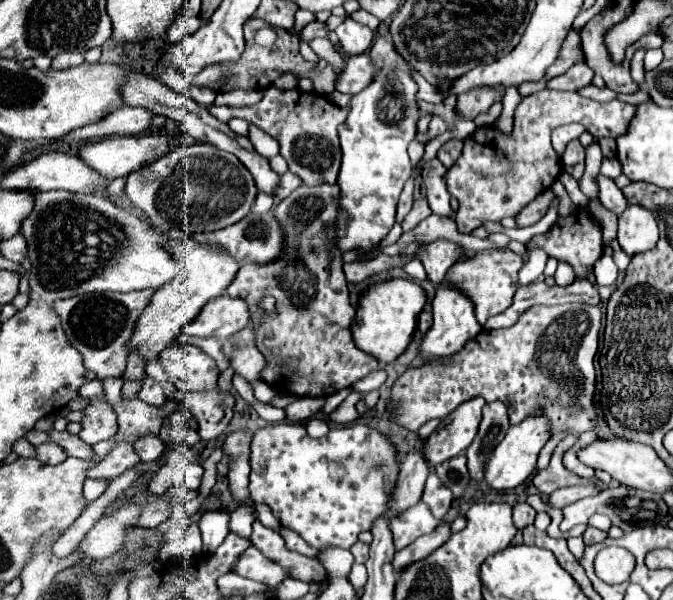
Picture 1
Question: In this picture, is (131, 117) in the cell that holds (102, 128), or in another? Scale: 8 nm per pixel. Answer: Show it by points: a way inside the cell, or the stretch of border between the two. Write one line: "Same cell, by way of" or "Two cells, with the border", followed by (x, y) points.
Same cell, by way of (116, 122)

